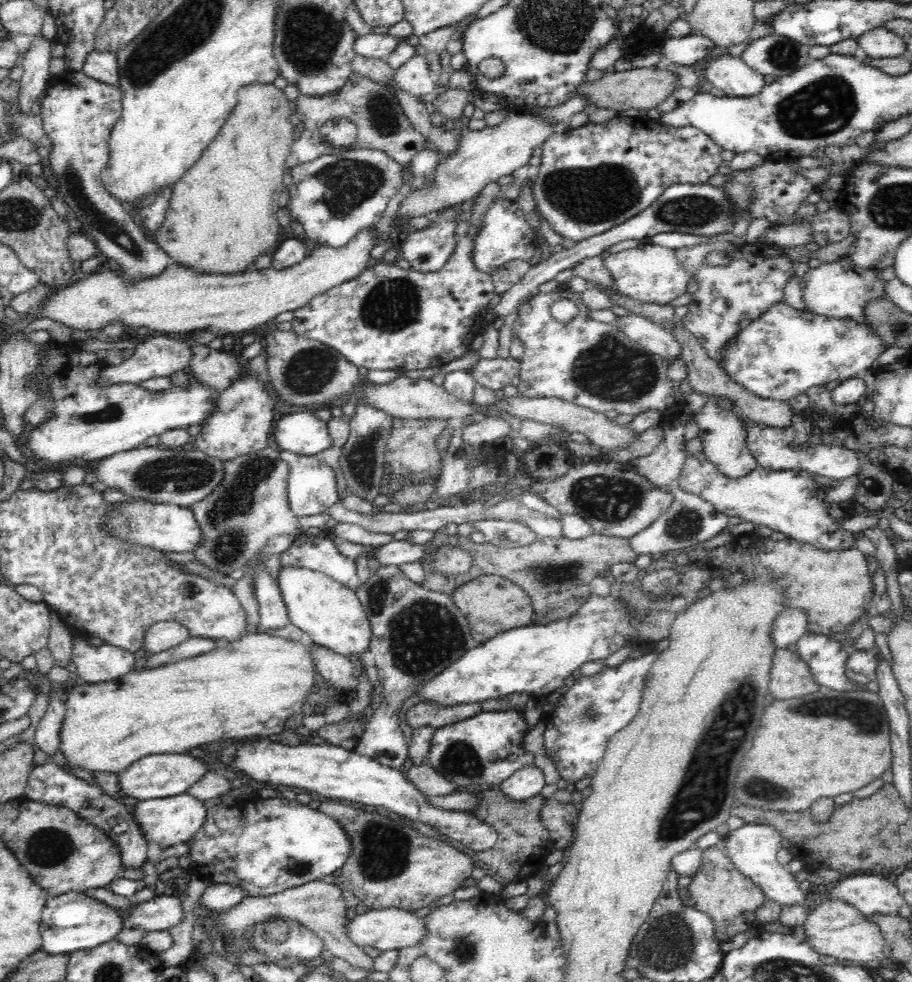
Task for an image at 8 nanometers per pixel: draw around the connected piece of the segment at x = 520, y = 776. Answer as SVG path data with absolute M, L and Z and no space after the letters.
M528 764L504 780L499 789L510 799L520 799L522 802L522 799L532 798L544 790L544 777L544 772L538 766Z

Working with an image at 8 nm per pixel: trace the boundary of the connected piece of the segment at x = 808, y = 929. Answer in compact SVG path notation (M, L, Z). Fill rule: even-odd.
M837 897L827 898L820 906L808 913L803 922L807 943L819 954L832 956L836 960L856 960L862 964L885 958L885 940L877 923L870 922L866 914L862 914L848 902Z

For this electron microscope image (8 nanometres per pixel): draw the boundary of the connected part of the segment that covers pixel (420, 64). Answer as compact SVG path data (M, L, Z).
M423 53L413 56L407 63L401 65L396 70L395 78L398 87L414 97L425 96L437 88Z

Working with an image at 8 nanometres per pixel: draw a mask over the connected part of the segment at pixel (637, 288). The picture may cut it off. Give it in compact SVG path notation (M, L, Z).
M652 242L642 243L618 253L610 253L603 261L613 276L618 291L627 297L650 304L670 304L674 298L686 292L689 280L696 279L696 273L690 273L690 270L676 258L674 249Z

